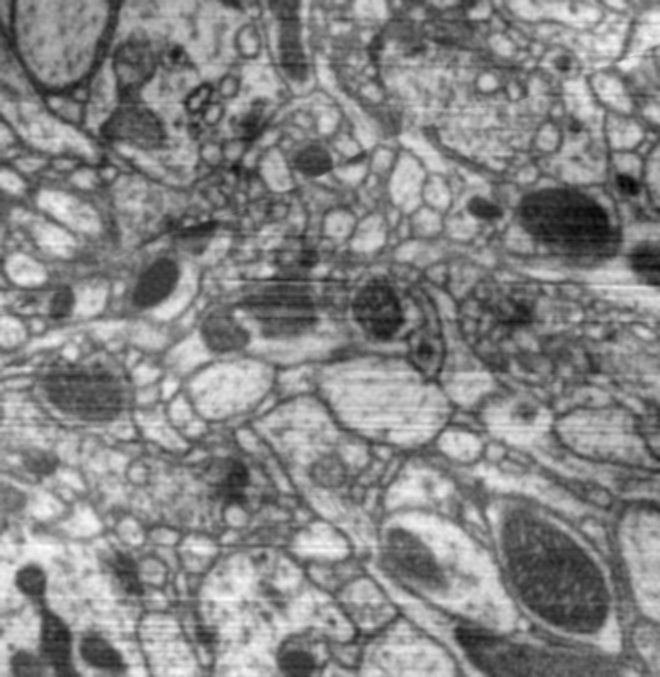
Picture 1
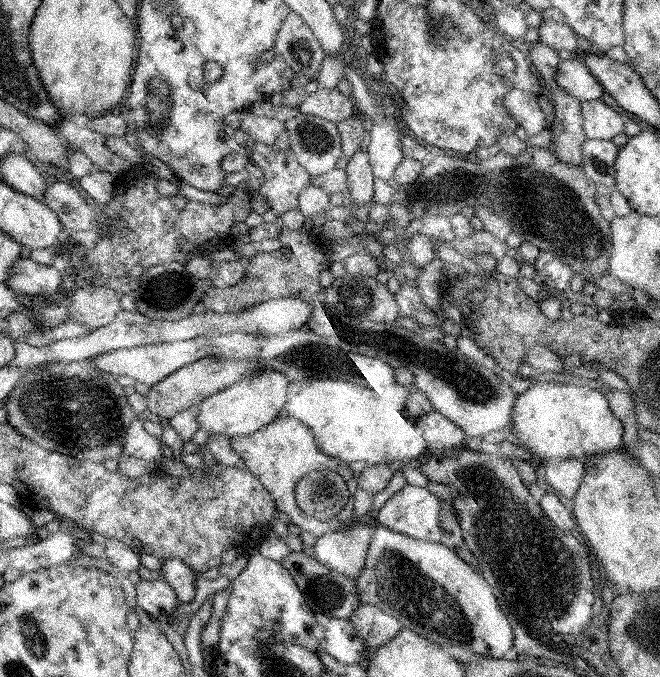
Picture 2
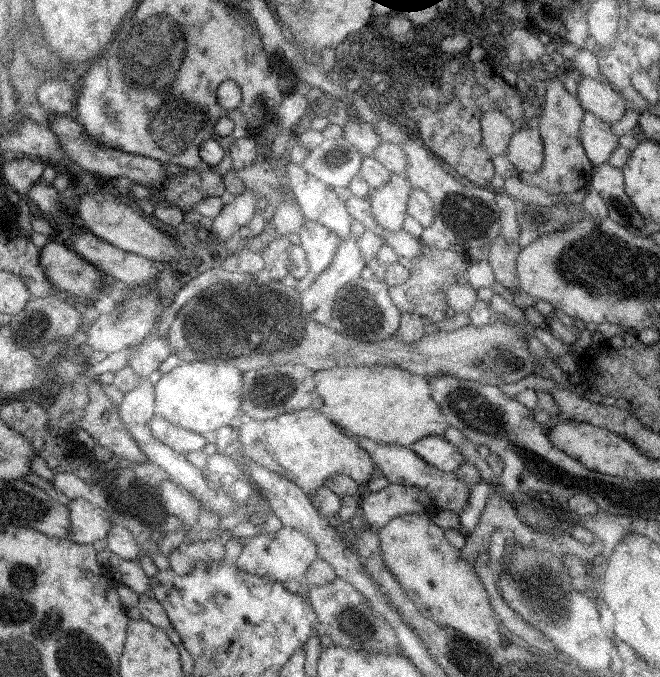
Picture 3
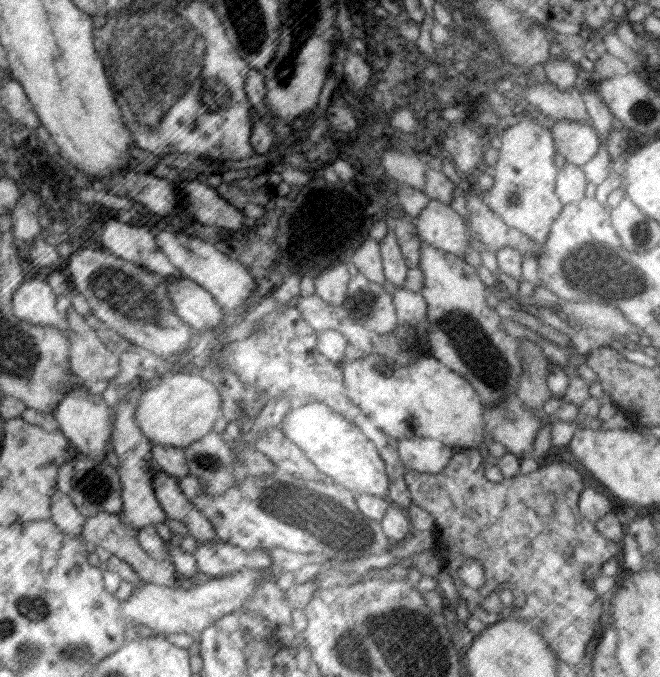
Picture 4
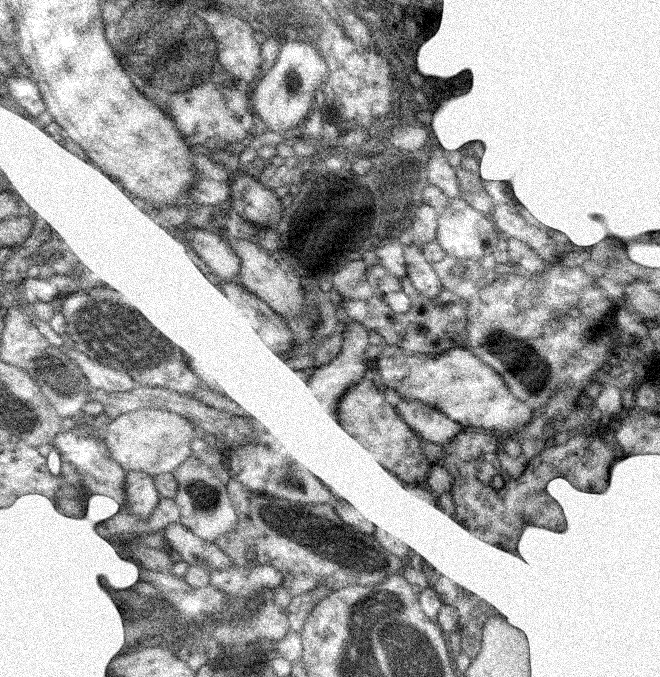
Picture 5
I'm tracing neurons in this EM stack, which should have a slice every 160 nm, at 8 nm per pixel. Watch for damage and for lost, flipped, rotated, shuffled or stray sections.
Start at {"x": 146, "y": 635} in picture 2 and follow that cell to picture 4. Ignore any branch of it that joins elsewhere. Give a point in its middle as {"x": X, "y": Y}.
{"x": 150, "y": 675}

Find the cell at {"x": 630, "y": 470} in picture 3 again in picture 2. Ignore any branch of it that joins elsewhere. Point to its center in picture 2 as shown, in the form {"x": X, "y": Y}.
{"x": 556, "y": 421}

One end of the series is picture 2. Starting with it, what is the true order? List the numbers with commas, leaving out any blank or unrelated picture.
2, 1, 3, 4, 5

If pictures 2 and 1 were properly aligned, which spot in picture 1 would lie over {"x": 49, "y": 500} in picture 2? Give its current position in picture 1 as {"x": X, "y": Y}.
{"x": 54, "y": 475}

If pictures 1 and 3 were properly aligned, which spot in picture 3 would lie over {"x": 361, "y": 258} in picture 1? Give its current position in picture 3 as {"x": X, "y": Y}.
{"x": 344, "y": 264}

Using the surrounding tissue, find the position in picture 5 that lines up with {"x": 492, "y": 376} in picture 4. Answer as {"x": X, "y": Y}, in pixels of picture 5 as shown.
{"x": 508, "y": 356}

